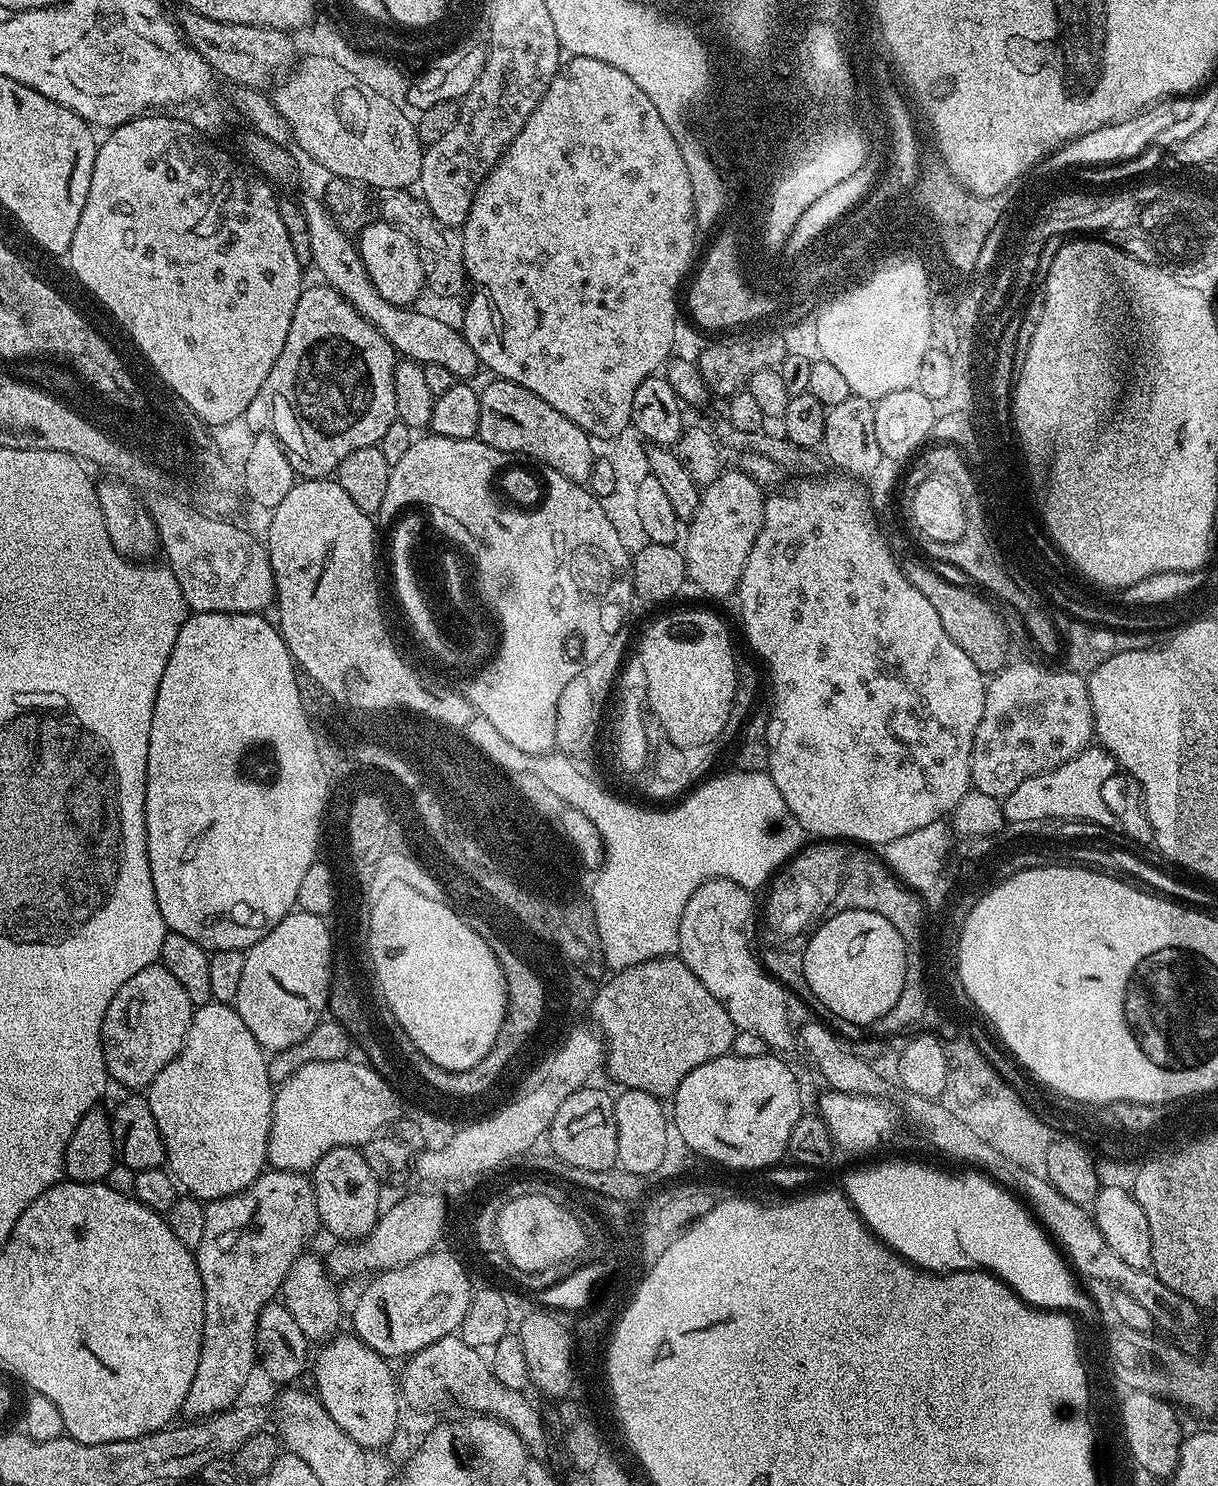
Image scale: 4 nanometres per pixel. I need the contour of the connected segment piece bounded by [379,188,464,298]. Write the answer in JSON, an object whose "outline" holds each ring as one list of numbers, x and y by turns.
{"outline":[[386,188,379,193,380,212,383,223,394,224,402,234,406,234,420,249,420,261,424,267,425,289,435,292,443,298,454,298,463,293,464,260,458,253,452,252,448,245,445,229,436,221,426,202,407,188]]}

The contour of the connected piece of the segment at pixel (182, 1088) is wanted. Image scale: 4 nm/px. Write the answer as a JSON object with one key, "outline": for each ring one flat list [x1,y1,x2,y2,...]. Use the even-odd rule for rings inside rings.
{"outline":[[209,1002,193,1011,182,1050,152,1079,146,1095,164,1139,167,1167,179,1187,189,1188,195,1199,211,1202,233,1196,250,1187,265,1171,272,1129,274,1085,268,1076,264,1049,254,1034,246,1030,246,1022,242,1022,233,1005]]}

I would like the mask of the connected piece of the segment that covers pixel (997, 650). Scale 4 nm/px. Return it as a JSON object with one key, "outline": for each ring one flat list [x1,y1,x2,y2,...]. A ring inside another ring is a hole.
{"outline":[[904,558,900,569,906,580,930,600,942,621,943,629,969,655,980,672,994,674,1005,665,1008,640,1004,626,995,610,982,597,962,586,947,582,936,571,912,558]]}

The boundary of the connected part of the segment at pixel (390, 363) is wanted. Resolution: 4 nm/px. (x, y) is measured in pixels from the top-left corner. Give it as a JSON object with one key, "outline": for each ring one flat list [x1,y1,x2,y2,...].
{"outline":[[317,282,313,288,312,285,305,287,300,293,298,306,294,306,294,318,290,322,290,334,286,334,286,346,282,346,282,354,278,354,278,362,274,362,274,370,270,370,266,382,262,382,262,390,254,394,254,402,250,402,250,406,245,410,243,423,248,423,253,433,271,432,278,437,280,445,288,454,288,461,292,463,292,469,301,477,309,480,331,477,340,467,341,462,350,458,350,454,354,454,354,450,379,445,386,430,397,421,394,406,394,370,397,359,396,349,390,346,390,342,386,342,386,338,382,338,382,334,378,334,378,330,374,330,374,326,370,326,370,322,366,322,366,318,362,318,362,314,358,314,358,310,354,310,354,306,346,298,342,298,342,294,338,294,323,282]]}

